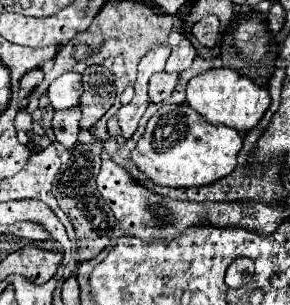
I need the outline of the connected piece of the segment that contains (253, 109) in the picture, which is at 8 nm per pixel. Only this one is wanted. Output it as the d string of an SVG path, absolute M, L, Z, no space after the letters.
M213 68L191 78L187 84L187 104L209 120L209 124L225 124L239 132L247 132L259 124L271 104L271 96L265 88L259 88L249 78L239 76L235 70Z

